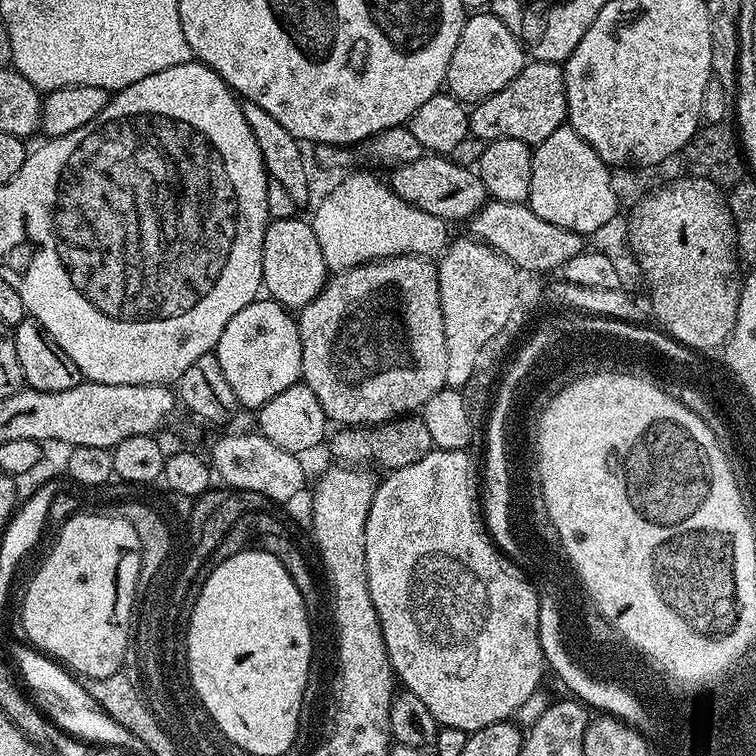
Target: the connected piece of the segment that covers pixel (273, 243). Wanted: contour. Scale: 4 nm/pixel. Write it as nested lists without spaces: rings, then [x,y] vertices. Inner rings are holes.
[[[295,215],[272,220],[262,242],[263,291],[289,310],[299,310],[314,302],[330,275],[330,269],[322,258],[322,246],[318,246],[311,223],[300,219],[299,215]]]

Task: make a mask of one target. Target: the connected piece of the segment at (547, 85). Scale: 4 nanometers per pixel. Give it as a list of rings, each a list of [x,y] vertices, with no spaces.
[[[532,60],[525,63],[518,78],[510,86],[502,86],[498,94],[490,94],[482,102],[471,105],[468,114],[468,130],[480,142],[514,138],[530,146],[540,144],[554,130],[565,127],[568,119],[564,69],[554,60]]]

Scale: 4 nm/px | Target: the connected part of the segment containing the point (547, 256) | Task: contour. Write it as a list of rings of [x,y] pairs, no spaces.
[[[489,199],[475,212],[470,221],[471,235],[481,244],[498,250],[521,273],[552,272],[563,269],[570,258],[585,251],[585,237],[574,230],[566,230],[562,226],[554,226],[554,222],[546,222],[546,218],[538,218],[527,203],[507,204],[501,200]]]

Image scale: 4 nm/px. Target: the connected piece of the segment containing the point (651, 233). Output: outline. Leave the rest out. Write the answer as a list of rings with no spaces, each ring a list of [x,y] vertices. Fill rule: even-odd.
[[[689,174],[682,175],[681,184],[665,186],[664,192],[650,194],[648,200],[643,200],[639,210],[634,210],[632,215],[632,233],[628,235],[628,244],[640,263],[643,272],[643,283],[648,283],[651,299],[651,315],[656,318],[657,325],[665,333],[675,339],[678,343],[693,350],[702,348],[716,348],[727,345],[728,338],[734,330],[734,322],[738,314],[738,302],[740,301],[740,262],[738,259],[738,224],[734,219],[734,208],[728,205],[728,200],[723,196],[721,185],[708,181],[706,178],[694,177]]]

